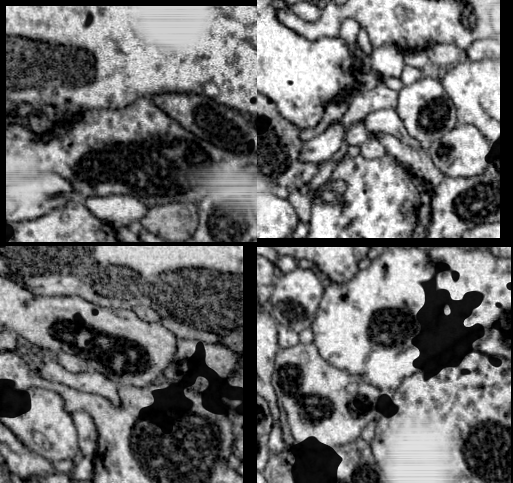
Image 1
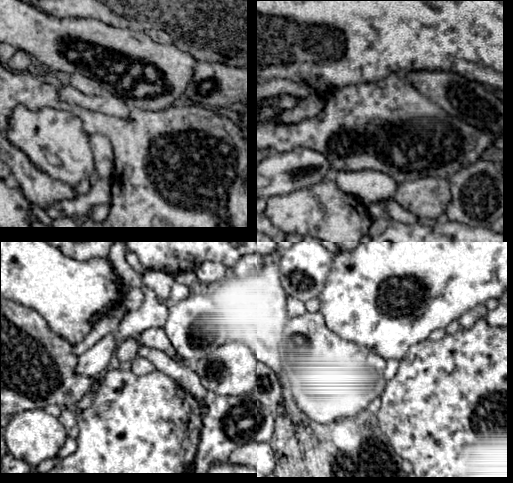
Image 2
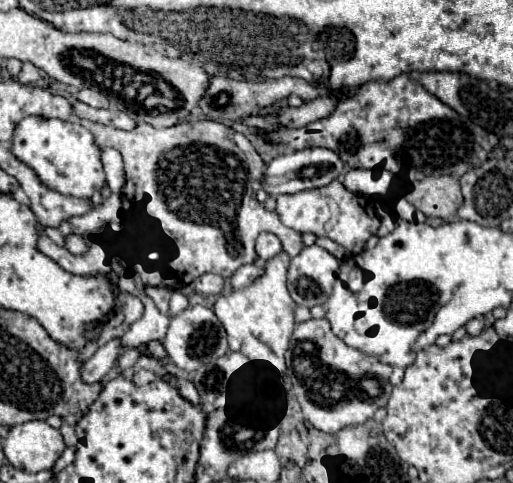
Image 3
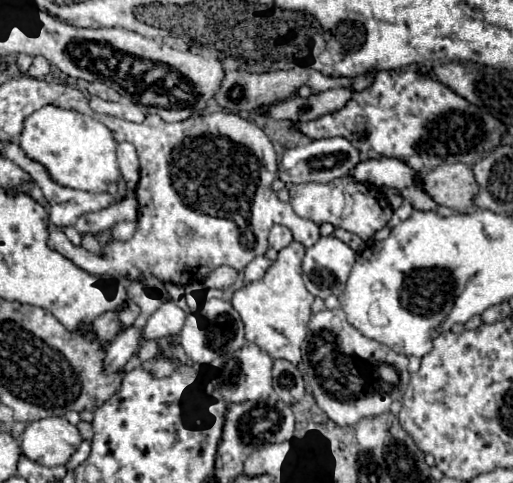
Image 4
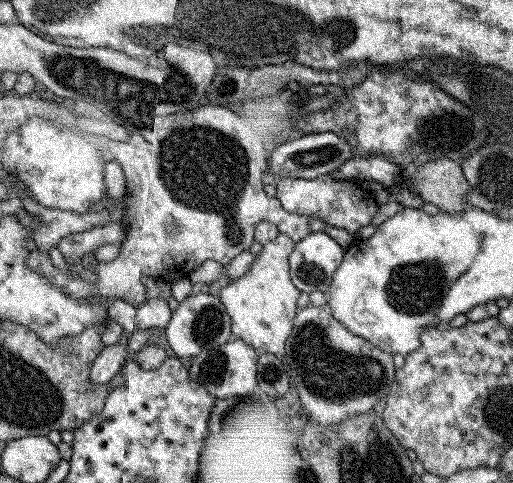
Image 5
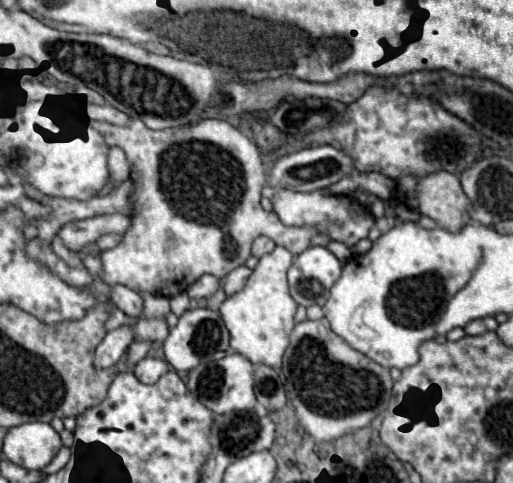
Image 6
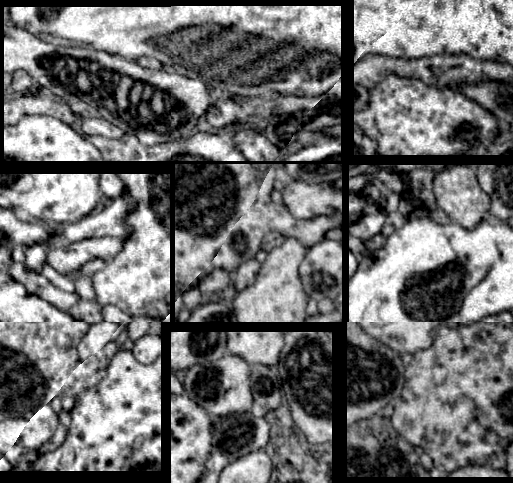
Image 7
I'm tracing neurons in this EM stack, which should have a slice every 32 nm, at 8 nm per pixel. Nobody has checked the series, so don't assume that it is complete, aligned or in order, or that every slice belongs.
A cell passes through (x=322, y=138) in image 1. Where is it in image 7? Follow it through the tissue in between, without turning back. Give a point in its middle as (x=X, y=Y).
(x=98, y=337)

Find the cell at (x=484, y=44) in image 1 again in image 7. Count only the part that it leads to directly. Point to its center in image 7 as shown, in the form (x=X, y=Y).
(x=247, y=276)

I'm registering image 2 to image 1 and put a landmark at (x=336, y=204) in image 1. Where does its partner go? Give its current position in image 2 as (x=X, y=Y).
(x=105, y=421)

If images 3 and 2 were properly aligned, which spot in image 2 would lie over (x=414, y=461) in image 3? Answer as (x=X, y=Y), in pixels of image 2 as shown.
(x=407, y=454)

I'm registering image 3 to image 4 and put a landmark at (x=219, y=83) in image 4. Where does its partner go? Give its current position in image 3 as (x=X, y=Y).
(x=207, y=91)

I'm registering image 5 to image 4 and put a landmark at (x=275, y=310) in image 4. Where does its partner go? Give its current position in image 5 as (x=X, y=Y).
(x=261, y=304)

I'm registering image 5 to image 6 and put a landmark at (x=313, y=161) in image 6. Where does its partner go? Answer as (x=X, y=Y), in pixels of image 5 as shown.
(x=315, y=147)

